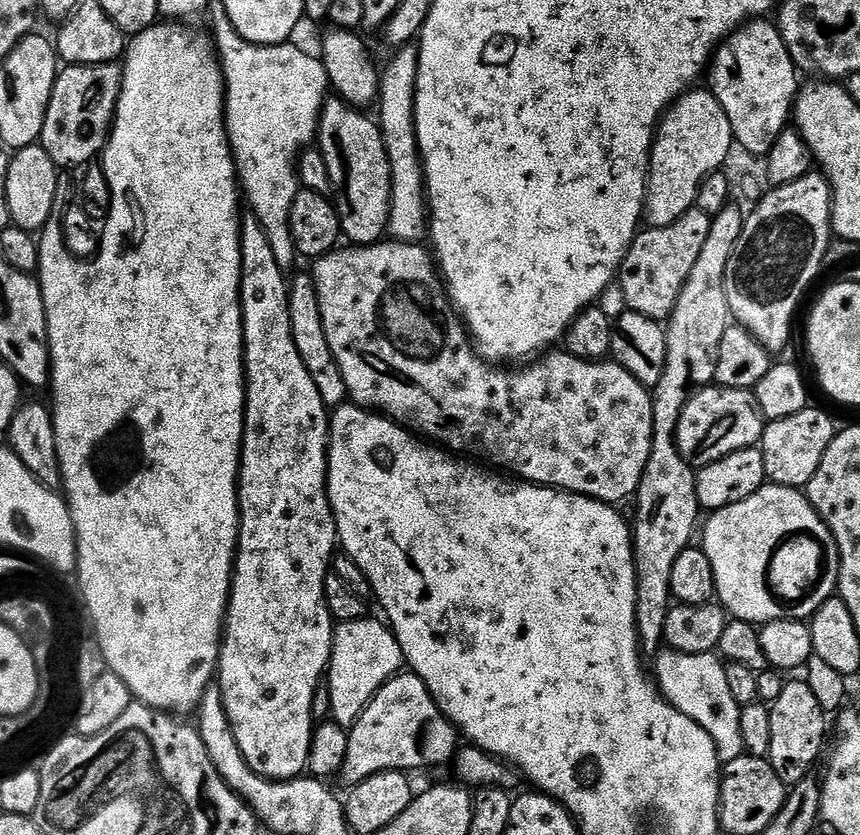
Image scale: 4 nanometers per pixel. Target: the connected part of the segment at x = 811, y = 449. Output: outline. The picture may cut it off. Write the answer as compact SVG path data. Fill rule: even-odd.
M807 406L798 413L792 413L781 420L774 420L765 425L765 428L762 428L762 455L771 483L783 484L785 488L803 489L810 482L810 478L814 478L830 442L837 434L838 424L835 424L822 409Z

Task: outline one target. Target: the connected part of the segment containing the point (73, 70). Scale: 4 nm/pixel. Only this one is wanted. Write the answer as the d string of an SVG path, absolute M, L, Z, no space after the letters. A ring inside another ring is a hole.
M116 62L67 65L59 71L40 139L53 160L83 166L103 151L107 132L115 119L116 101L120 99L123 81L123 67Z

